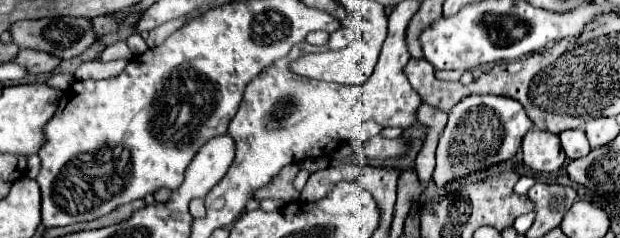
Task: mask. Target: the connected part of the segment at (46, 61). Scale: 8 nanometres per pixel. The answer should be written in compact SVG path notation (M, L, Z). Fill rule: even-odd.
M21 49L17 59L19 65L23 65L29 73L51 73L55 67L59 67L61 59L55 55L49 55L45 51L33 51L33 49Z

